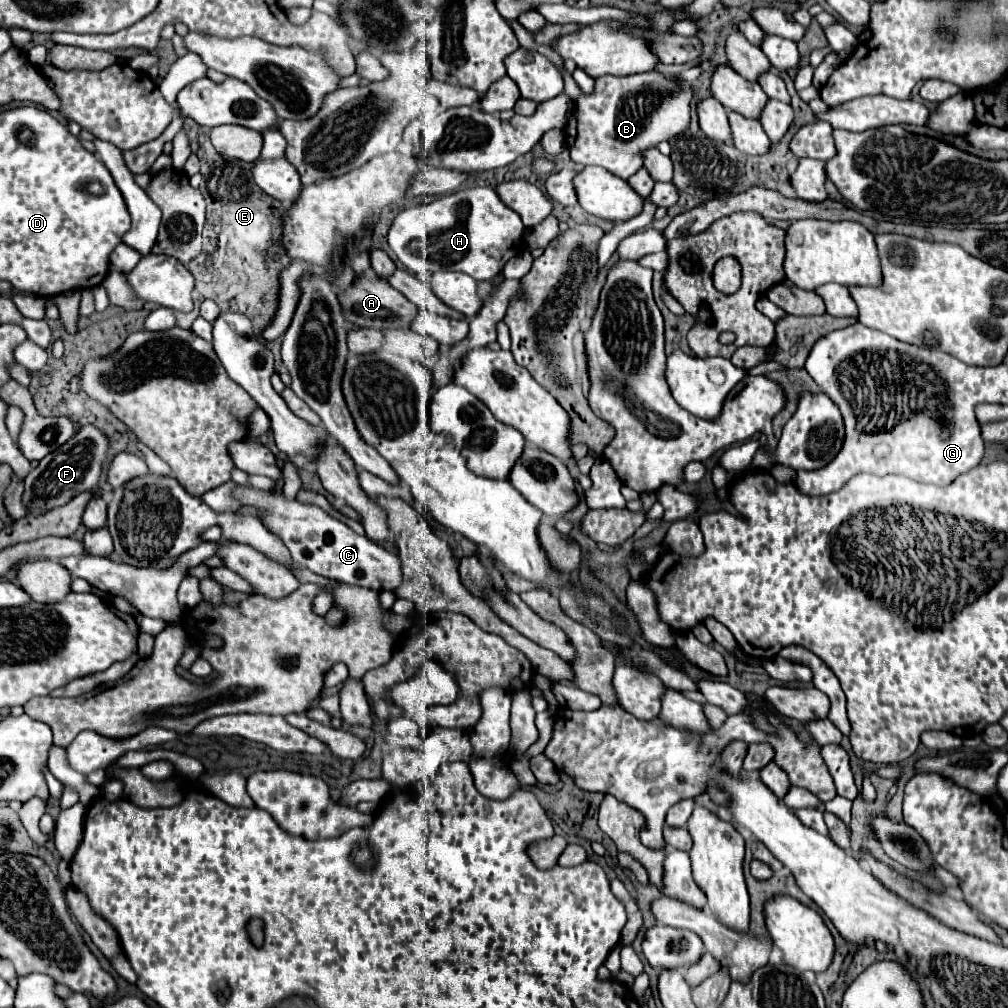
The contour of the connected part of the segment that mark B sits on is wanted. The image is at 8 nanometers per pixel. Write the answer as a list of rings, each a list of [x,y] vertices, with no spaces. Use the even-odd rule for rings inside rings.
[[[509,20],[509,26],[513,28],[523,48],[541,52],[545,58],[549,58],[565,80],[565,94],[575,102],[575,110],[565,126],[567,148],[573,162],[581,166],[601,166],[627,180],[643,166],[645,150],[655,148],[663,140],[669,142],[671,138],[677,138],[679,134],[689,130],[693,98],[693,88],[689,84],[683,84],[657,70],[629,76],[609,74],[595,78],[593,92],[585,94],[573,80],[573,76],[565,70],[563,58],[553,52],[553,48],[537,44],[533,32],[529,32],[519,20]]]

